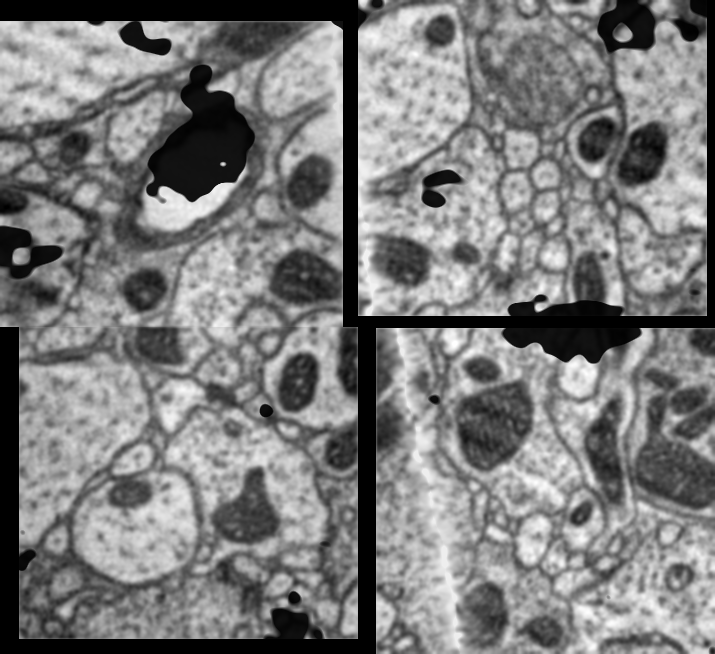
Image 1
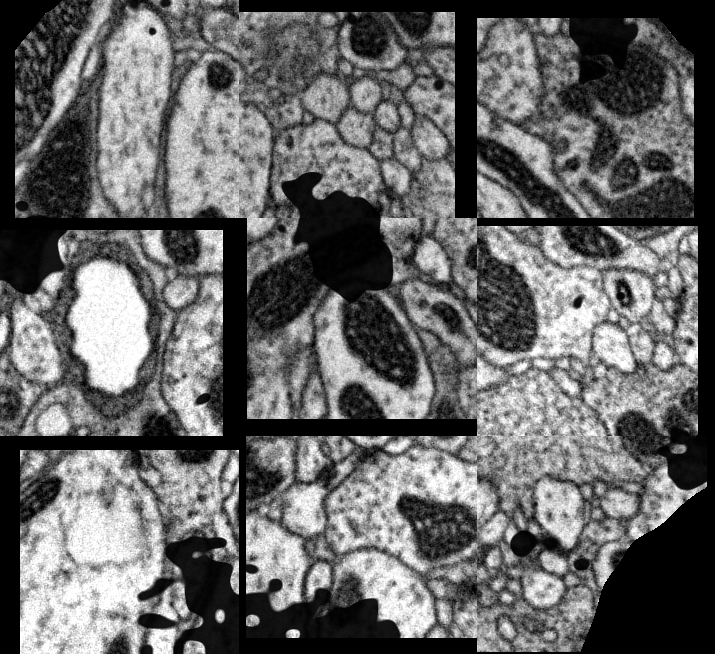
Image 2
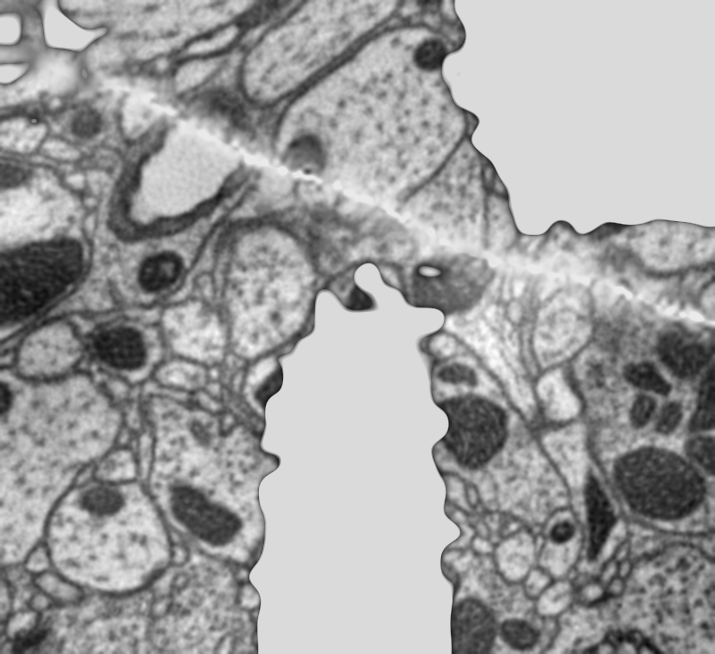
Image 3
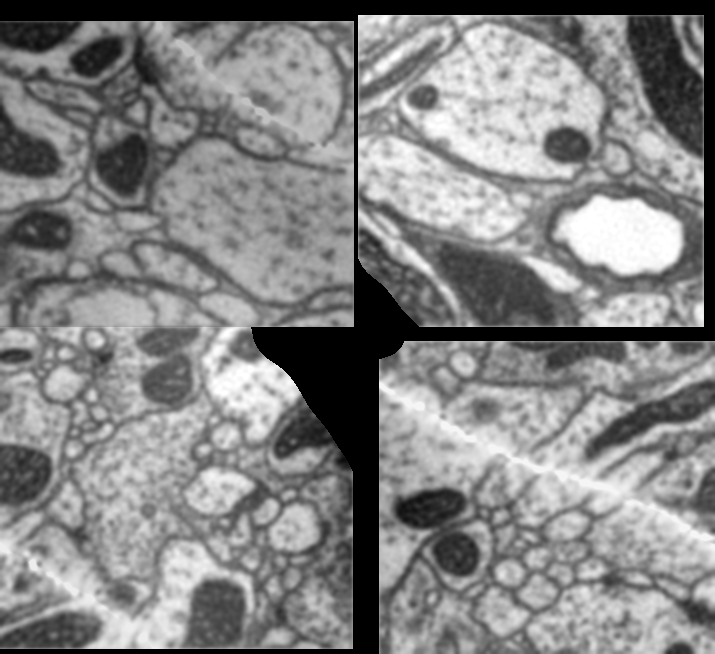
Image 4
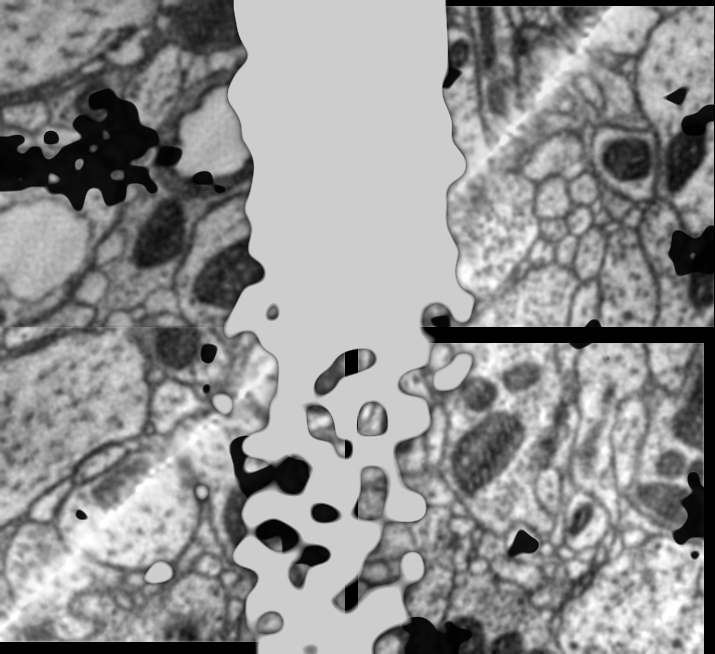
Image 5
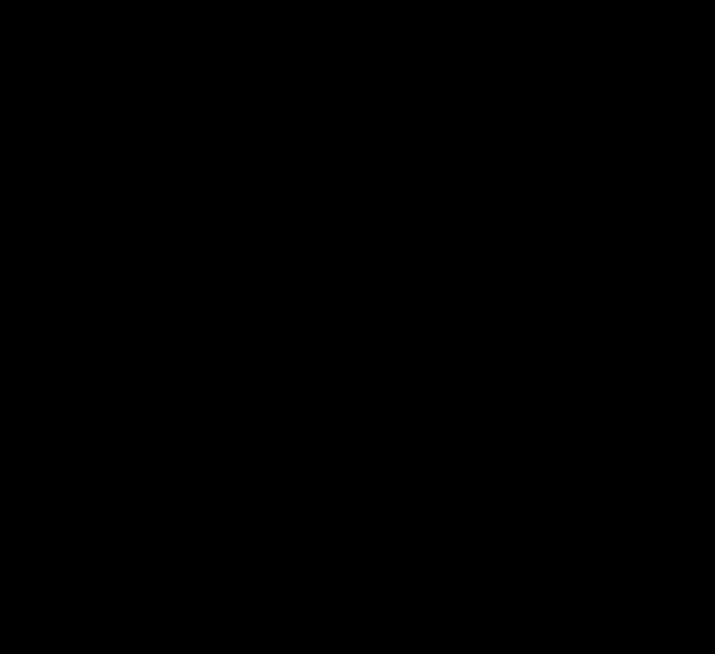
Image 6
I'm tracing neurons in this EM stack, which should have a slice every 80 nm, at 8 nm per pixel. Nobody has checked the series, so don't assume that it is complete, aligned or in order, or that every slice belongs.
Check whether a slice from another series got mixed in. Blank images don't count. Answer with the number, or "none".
none

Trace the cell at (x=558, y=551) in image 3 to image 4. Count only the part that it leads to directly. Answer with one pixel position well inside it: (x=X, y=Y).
(x=15, y=350)

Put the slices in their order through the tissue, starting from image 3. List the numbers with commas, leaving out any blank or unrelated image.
3, 1, 2, 4, 5

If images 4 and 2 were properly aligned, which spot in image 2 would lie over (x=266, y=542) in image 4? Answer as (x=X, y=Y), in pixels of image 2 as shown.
(x=522, y=566)

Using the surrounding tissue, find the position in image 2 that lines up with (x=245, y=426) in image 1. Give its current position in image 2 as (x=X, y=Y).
(x=361, y=479)

